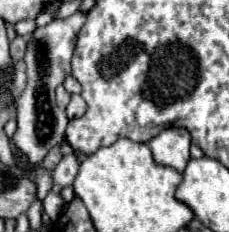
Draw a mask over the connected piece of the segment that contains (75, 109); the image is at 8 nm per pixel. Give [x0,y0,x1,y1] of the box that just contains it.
[66,95,86,119]

